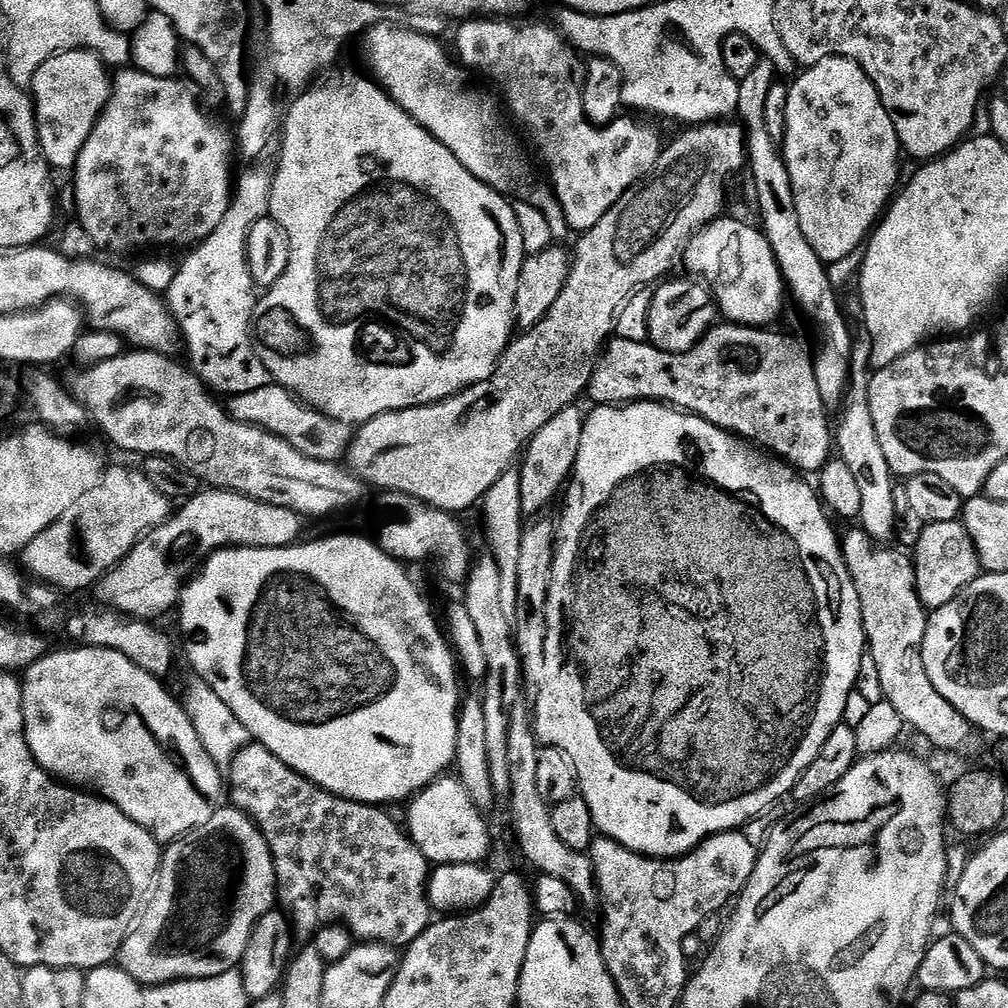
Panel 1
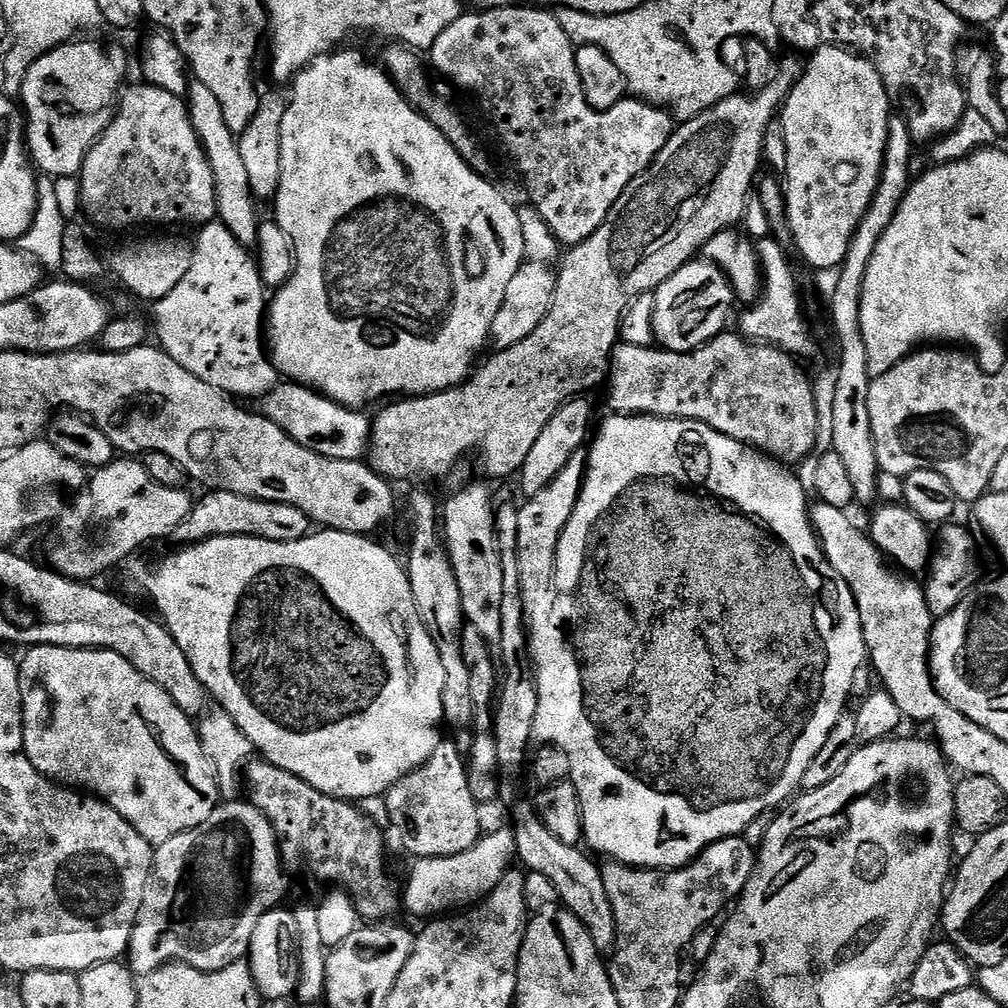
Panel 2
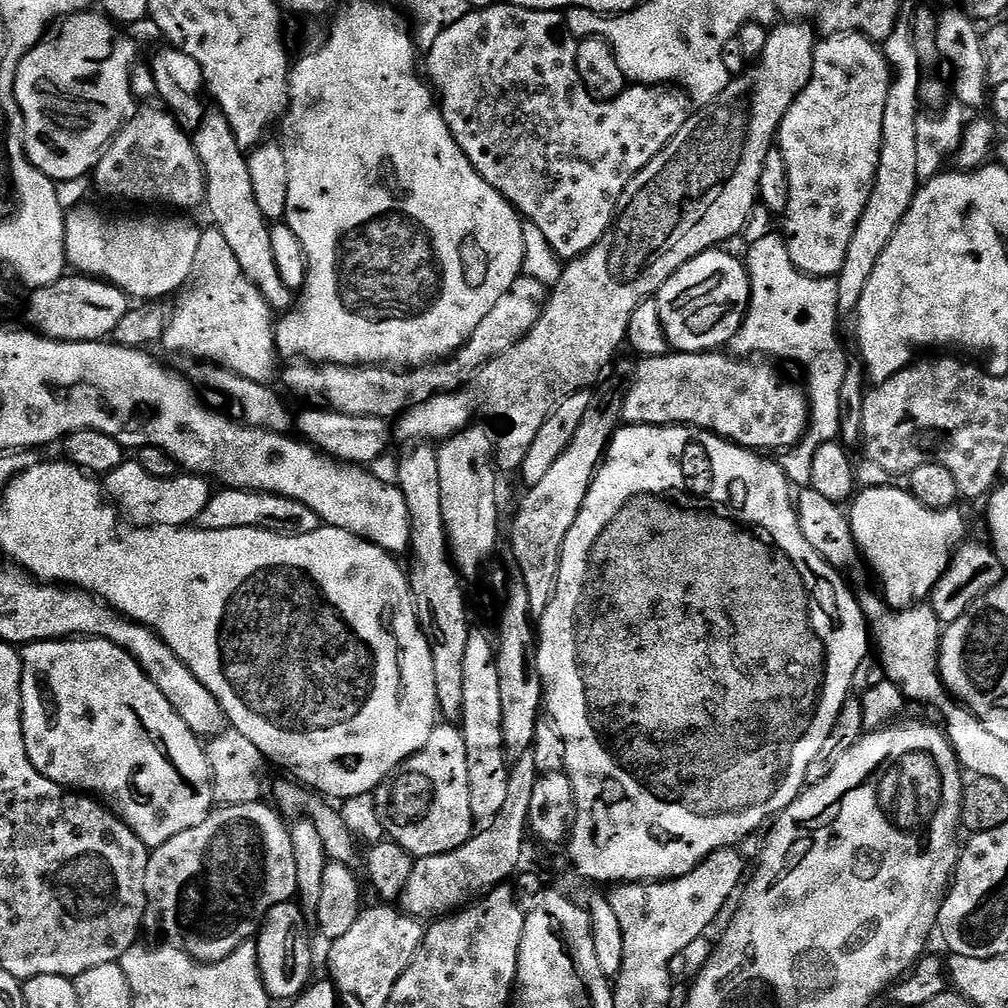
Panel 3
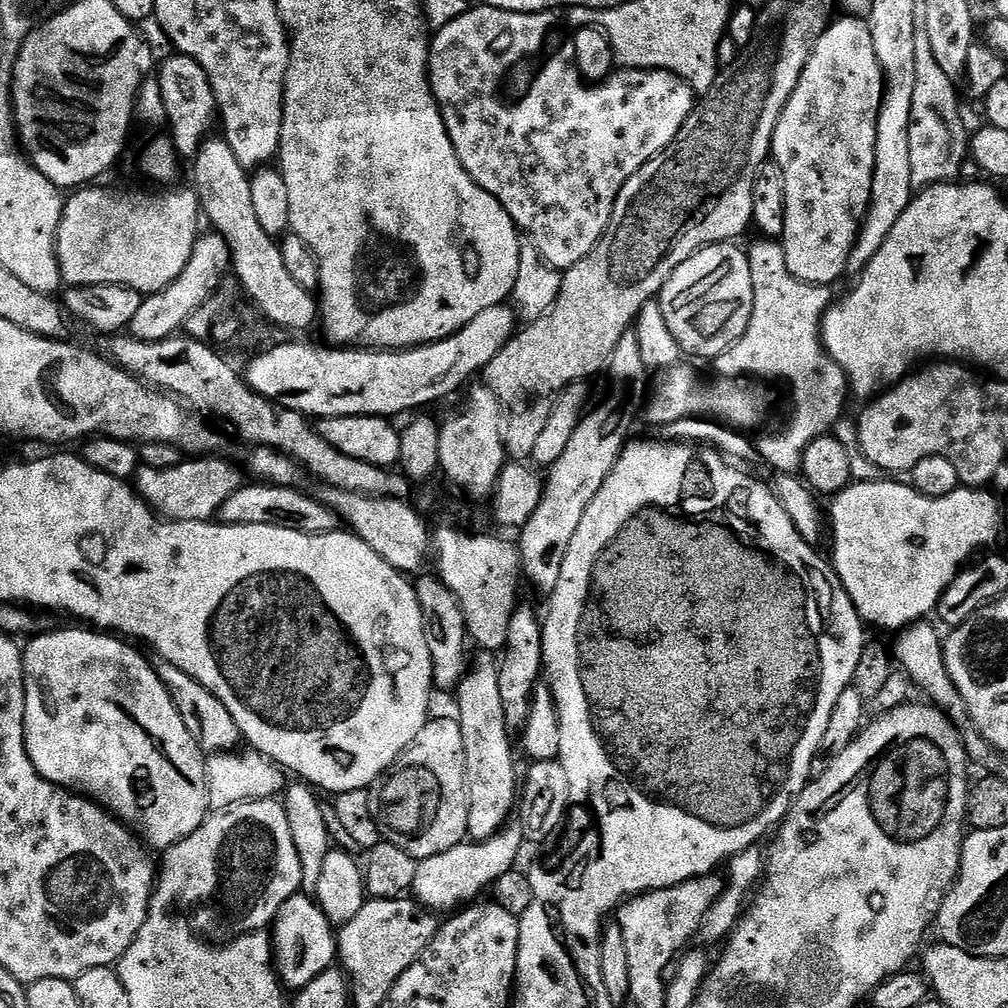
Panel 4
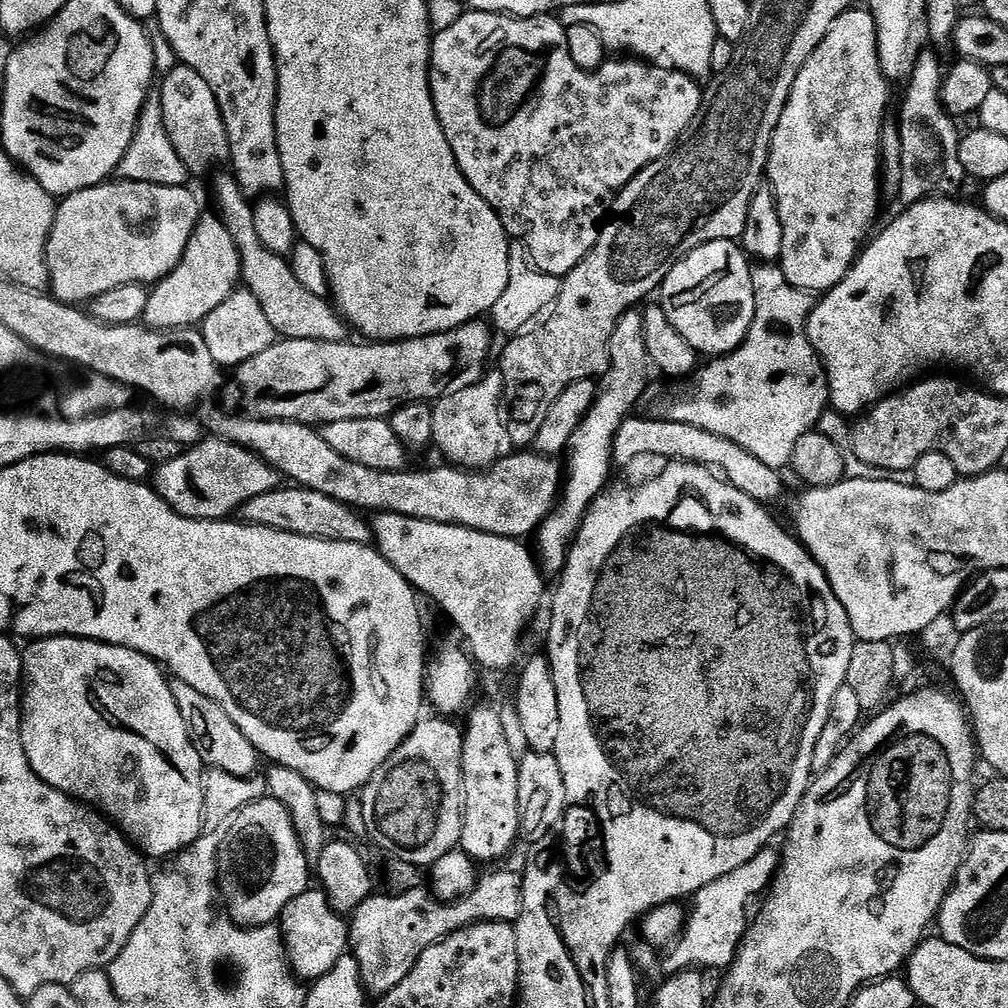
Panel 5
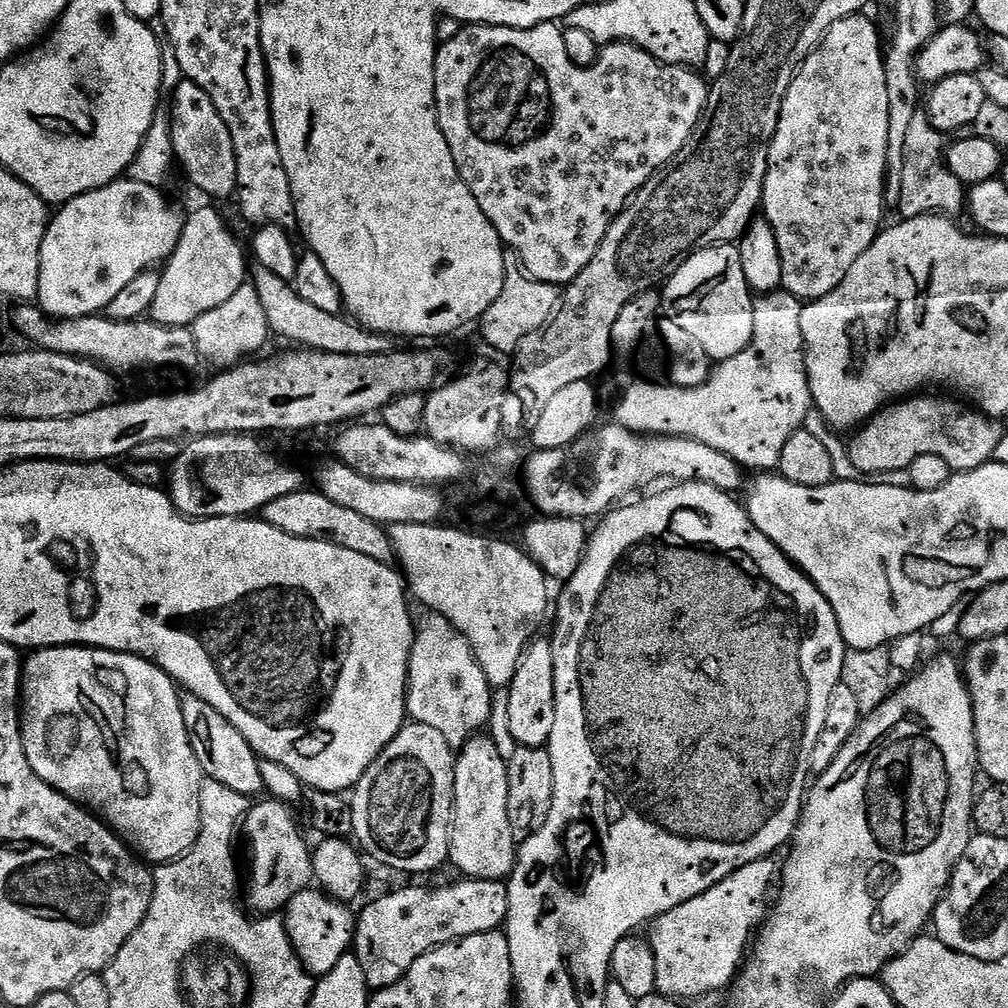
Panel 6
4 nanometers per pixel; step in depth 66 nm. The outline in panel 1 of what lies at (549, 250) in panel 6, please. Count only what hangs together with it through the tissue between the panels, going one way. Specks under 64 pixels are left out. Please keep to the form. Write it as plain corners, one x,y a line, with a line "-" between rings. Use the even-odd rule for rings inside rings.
468,18
468,19
465,19
463,23
461,23
464,25
462,25
461,28
458,29
456,32
456,52
454,48
454,56
455,56
455,59
459,61
459,63
463,65
465,69
471,70
471,68
473,68
474,71
481,72
481,74
484,76
492,75
493,82
496,84
500,84
501,90
504,91
505,101
503,100
503,103
506,105
506,108
507,108
506,103
508,103
509,109
507,108
507,111
510,113
510,116
511,116
510,111
512,111
513,118
516,119
517,122
520,123
522,127
524,127
524,132
526,135
529,136
530,139
532,139
532,144
534,147
536,147
536,152
538,155
540,155
541,162
544,163
546,167
548,167
549,178
547,177
547,179
550,181
550,187
552,191
555,192
556,197
558,198
558,202
560,203
560,205
562,206
562,210
566,214
566,222
568,223
569,229
571,229
573,233
583,234
590,231
590,229
592,229
594,226
598,226
598,222
602,222
602,218
606,218
606,214
622,198
622,194
626,194
628,191
630,191
630,189
633,188
633,186
635,186
636,184
639,184
640,181
643,180
644,177
647,176
648,173
651,172
653,168
655,168
656,163
658,162
658,158
660,157
660,154
662,151
662,143
660,144
660,136
658,133
655,132
654,129
651,128
650,125
643,124
643,122
640,120
631,120
631,118
627,116
628,114
621,115
619,118
612,120
611,122
609,122
609,124
605,124
603,126
597,126
595,124
591,124
590,121
588,120
588,115
586,114
586,110
582,106
582,84
581,84
581,81
578,79
578,64
576,68
576,59
578,59
578,56
577,56
577,53
574,51
572,45
569,44
568,41
565,40
564,37
560,35
559,31
557,31
557,29
553,27
551,23
548,23
549,25
548,24
516,24
516,23
520,23
520,22
517,22
515,19
512,19
512,18

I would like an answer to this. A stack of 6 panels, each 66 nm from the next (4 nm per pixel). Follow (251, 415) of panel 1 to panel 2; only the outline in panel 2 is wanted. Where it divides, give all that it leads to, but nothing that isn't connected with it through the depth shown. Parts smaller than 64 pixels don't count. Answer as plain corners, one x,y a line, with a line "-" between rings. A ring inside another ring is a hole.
281,382
272,392
268,392
259,401
259,411
274,422
298,446
306,446
306,450
314,450
314,454
322,454
326,458
342,458
343,460
364,460
368,445
372,439
372,420
363,416
363,411
347,408
330,397
323,395
303,384

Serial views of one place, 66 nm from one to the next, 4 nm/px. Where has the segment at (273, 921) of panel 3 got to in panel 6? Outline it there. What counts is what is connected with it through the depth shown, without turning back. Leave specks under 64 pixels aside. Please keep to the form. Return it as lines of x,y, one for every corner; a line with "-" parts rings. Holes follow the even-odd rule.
309,886
294,894
287,908
283,909
282,919
288,937
298,958
304,963
304,968
313,977
325,976
327,972
334,970
338,958
349,955
356,935
356,916
348,908
351,907
345,901
336,900
319,887

